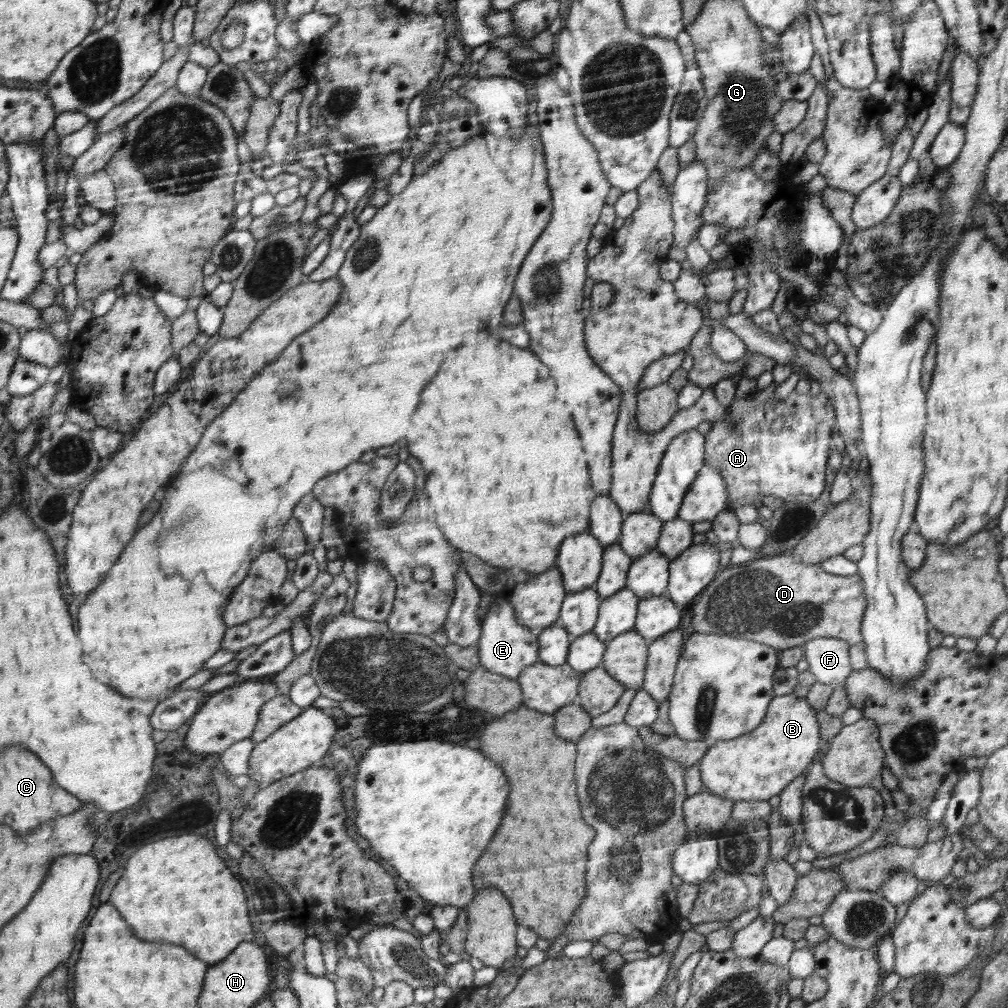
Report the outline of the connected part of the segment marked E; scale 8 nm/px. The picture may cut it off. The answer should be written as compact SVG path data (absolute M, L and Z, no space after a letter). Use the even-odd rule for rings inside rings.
M501 599L486 616L481 627L482 634L478 642L479 664L487 667L488 670L517 680L524 673L524 670L540 662L537 632L518 622L518 617L511 603Z

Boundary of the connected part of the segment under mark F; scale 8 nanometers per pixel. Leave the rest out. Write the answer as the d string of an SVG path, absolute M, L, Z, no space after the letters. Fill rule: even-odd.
M820 636L803 647L807 669L819 683L840 684L854 672L850 661L851 644L844 639Z

